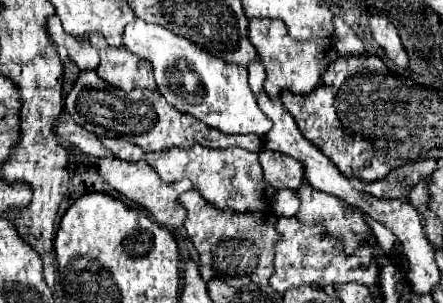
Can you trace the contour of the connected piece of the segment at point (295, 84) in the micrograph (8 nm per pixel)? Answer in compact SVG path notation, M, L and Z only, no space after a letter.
M249 20L249 38L259 52L261 64L265 66L265 92L269 94L269 98L273 98L273 102L279 102L285 90L301 96L311 94L317 88L317 82L329 68L329 64L339 58L339 52L331 40L293 40L289 38L287 28L281 20Z

